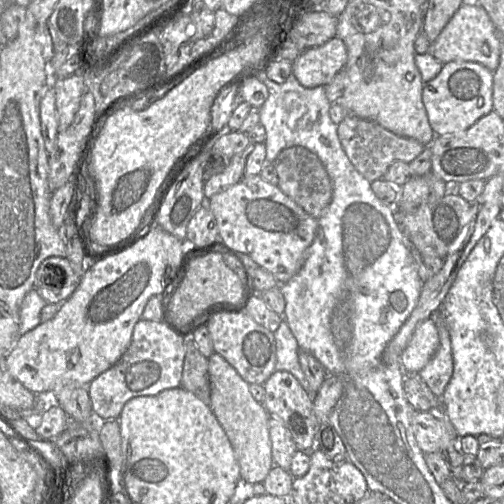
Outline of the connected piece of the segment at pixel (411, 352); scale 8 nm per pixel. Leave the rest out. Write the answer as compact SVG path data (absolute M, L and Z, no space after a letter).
M434 318L421 322L401 355L401 365L407 374L419 373L439 347L439 334Z

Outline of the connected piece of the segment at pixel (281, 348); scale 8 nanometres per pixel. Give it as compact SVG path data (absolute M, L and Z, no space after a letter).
M283 319L279 328L274 332L274 336L277 355L275 369L289 371L292 373L309 393L314 402L317 392L311 389L310 384L301 368L299 361L300 346L286 319Z

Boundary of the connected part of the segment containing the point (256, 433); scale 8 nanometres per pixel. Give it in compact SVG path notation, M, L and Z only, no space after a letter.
M214 352L208 361L211 385L210 406L234 449L240 466L241 479L248 484L261 483L275 465L269 432L270 414L263 403L253 397L250 384L223 356Z

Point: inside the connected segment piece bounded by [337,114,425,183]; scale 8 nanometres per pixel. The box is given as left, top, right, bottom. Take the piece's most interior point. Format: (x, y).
(372, 149)

